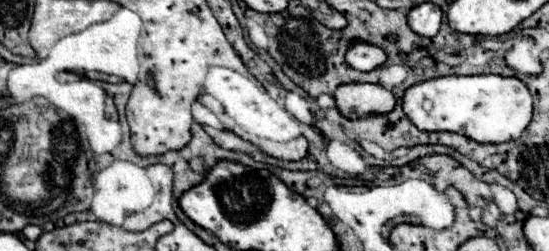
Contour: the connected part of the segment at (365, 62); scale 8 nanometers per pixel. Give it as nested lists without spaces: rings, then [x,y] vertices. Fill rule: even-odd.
[[[355,43],[349,47],[345,61],[357,69],[357,71],[373,71],[377,67],[381,67],[385,63],[387,55],[383,49],[379,49],[377,45],[369,45],[369,43]]]

